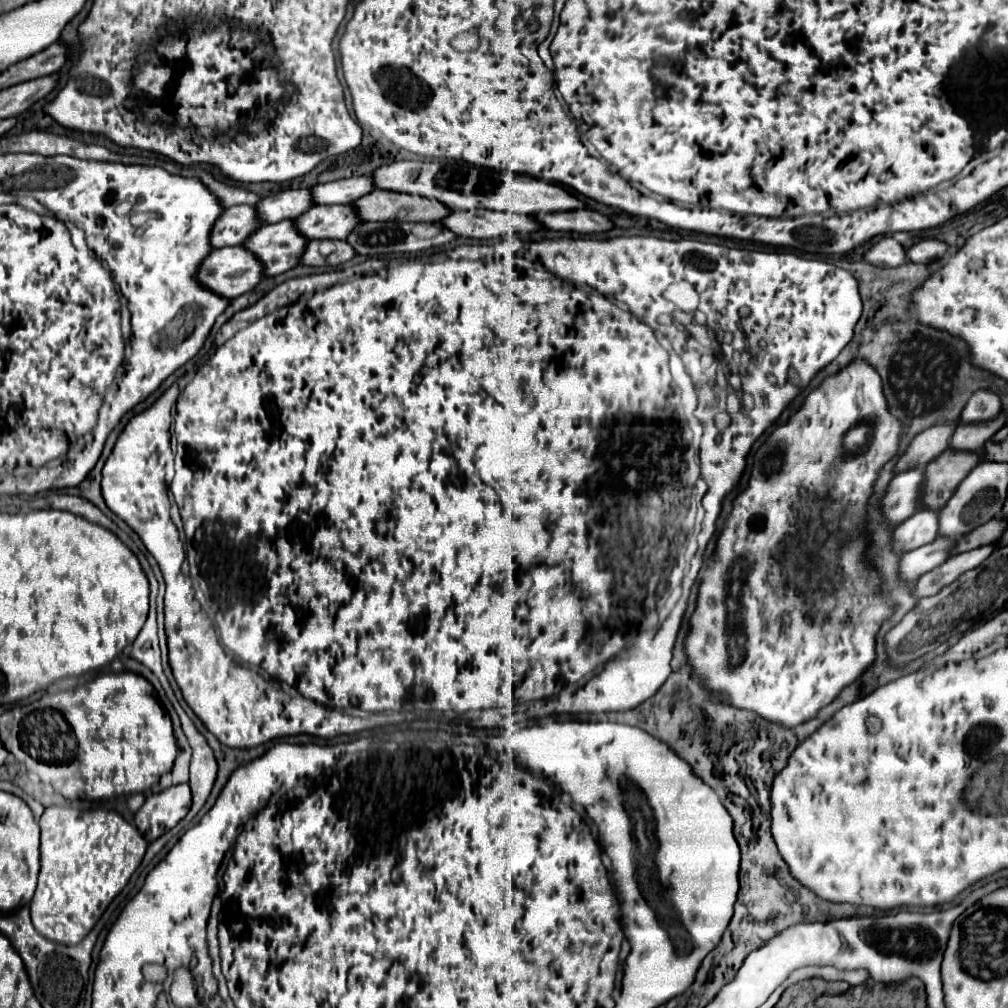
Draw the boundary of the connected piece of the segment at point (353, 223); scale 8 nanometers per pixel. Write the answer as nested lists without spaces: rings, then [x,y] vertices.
[[[317,204],[305,214],[301,214],[295,222],[297,230],[309,240],[315,240],[319,236],[333,236],[331,240],[345,240],[347,234],[339,232],[351,232],[351,228],[357,228],[357,224],[363,220],[355,216],[355,208],[351,208],[351,204]]]

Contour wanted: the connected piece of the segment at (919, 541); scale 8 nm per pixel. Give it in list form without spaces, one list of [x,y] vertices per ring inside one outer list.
[[[919,510],[895,530],[895,548],[913,550],[931,542],[939,534],[939,514],[935,510]]]

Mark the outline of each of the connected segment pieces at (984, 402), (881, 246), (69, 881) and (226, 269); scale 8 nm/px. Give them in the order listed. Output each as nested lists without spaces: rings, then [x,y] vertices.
[[[979,390],[975,392],[975,396],[971,396],[961,416],[963,416],[963,422],[981,422],[981,420],[989,420],[991,416],[997,416],[999,412],[1001,412],[999,396],[987,390]]]
[[[885,236],[877,244],[873,244],[873,248],[865,254],[865,260],[881,268],[901,266],[907,262],[907,248],[899,244],[895,238]]]
[[[49,806],[45,808],[39,820],[40,835],[40,871],[39,884],[31,900],[31,920],[41,936],[59,944],[79,944],[87,932],[101,918],[109,902],[125,888],[131,874],[143,860],[147,850],[147,840],[141,832],[129,824],[119,812],[95,808],[91,812]]]
[[[243,246],[213,250],[199,270],[199,282],[227,298],[253,290],[261,280],[265,280],[261,264]]]

